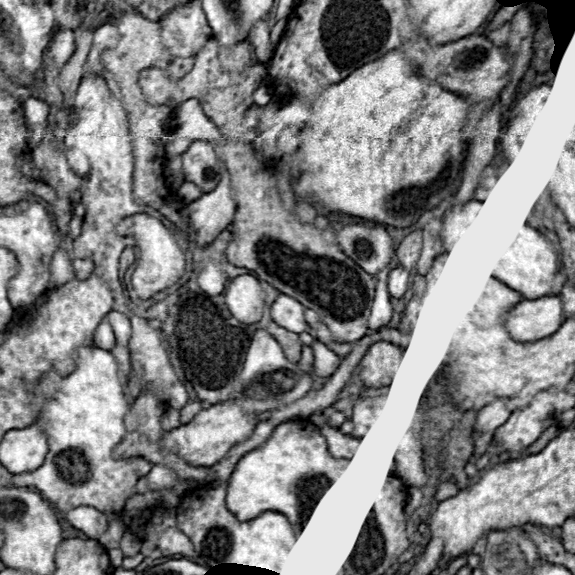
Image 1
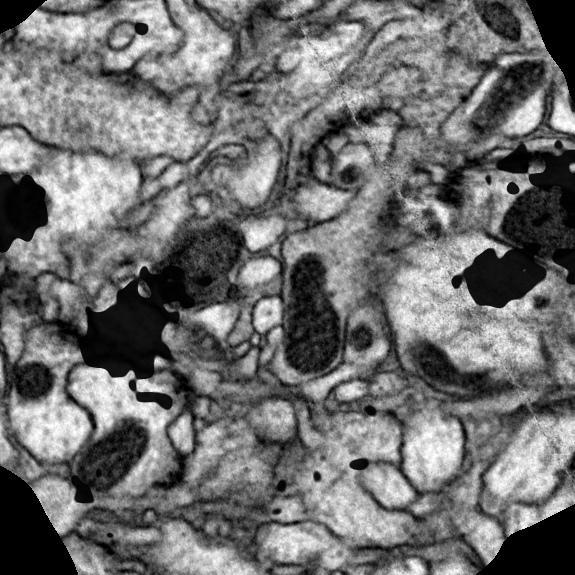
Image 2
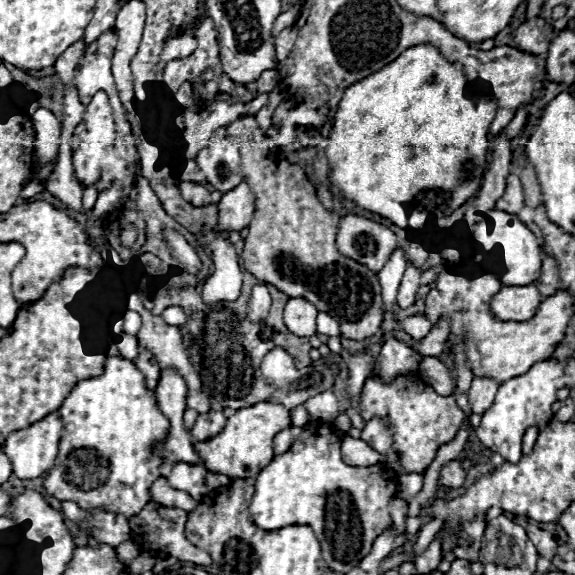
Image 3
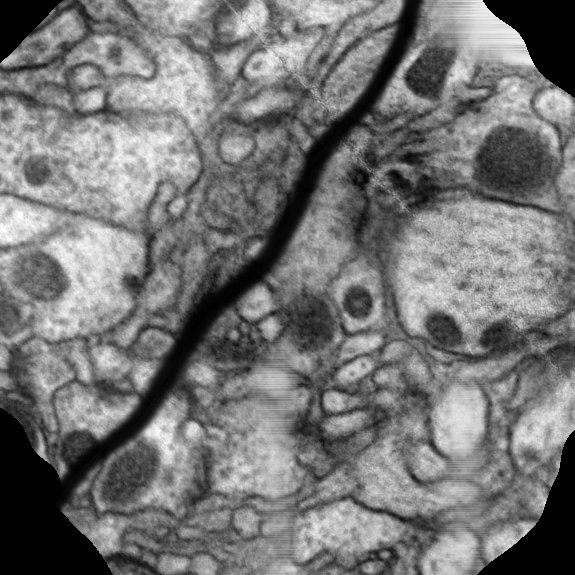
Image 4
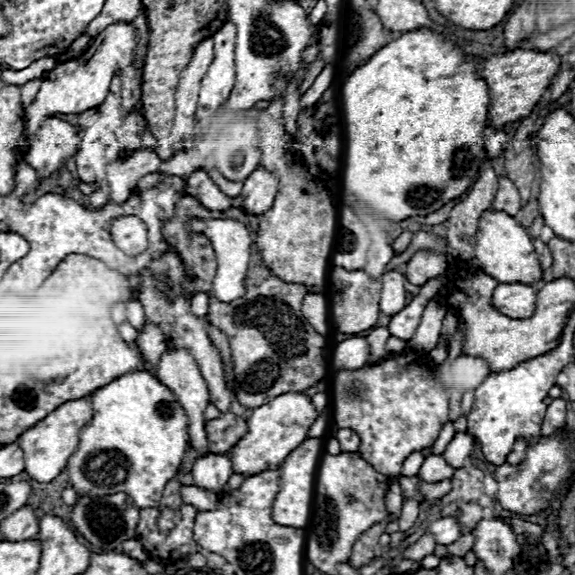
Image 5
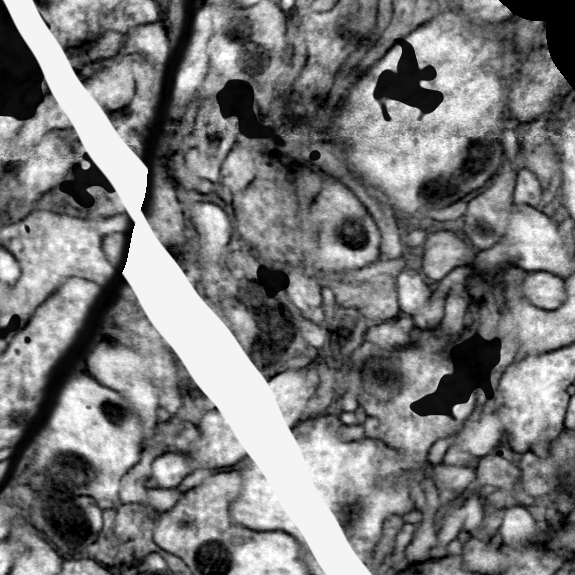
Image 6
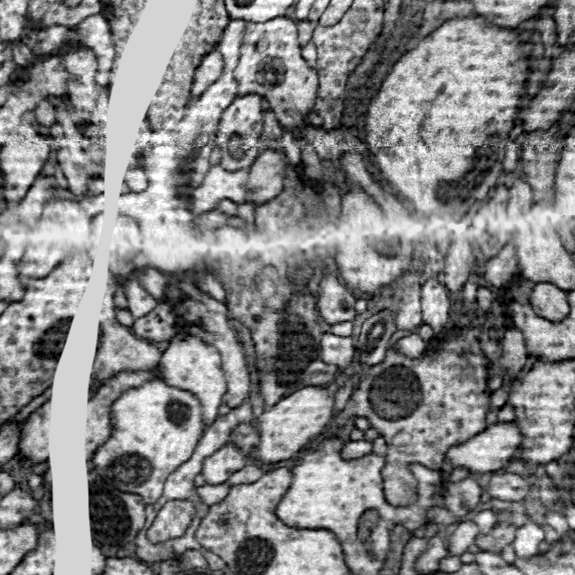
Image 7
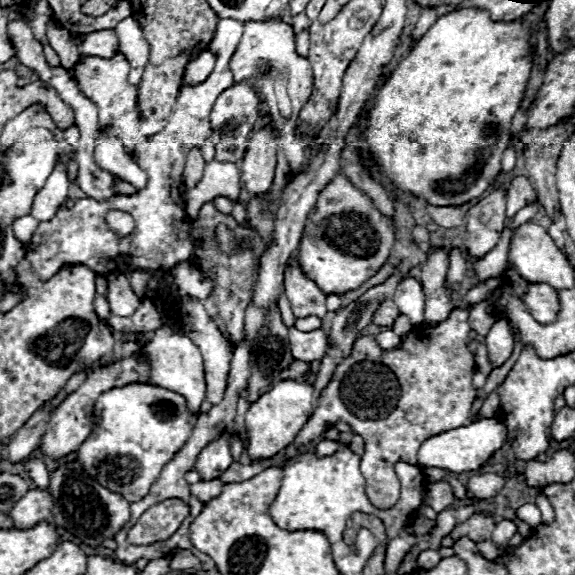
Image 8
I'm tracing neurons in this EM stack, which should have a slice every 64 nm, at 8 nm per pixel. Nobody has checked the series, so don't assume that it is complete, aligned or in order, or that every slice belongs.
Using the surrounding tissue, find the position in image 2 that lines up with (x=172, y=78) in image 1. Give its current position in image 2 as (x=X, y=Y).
(x=408, y=89)

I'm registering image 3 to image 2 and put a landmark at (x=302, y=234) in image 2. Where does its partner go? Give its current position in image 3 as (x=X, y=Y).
(x=249, y=247)

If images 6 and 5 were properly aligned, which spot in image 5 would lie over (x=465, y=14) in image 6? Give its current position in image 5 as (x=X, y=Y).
(x=455, y=18)

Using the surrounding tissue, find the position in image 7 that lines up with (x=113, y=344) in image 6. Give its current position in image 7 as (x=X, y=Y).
(x=184, y=344)

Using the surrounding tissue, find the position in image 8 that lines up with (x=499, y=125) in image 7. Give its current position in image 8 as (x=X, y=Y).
(x=496, y=123)

